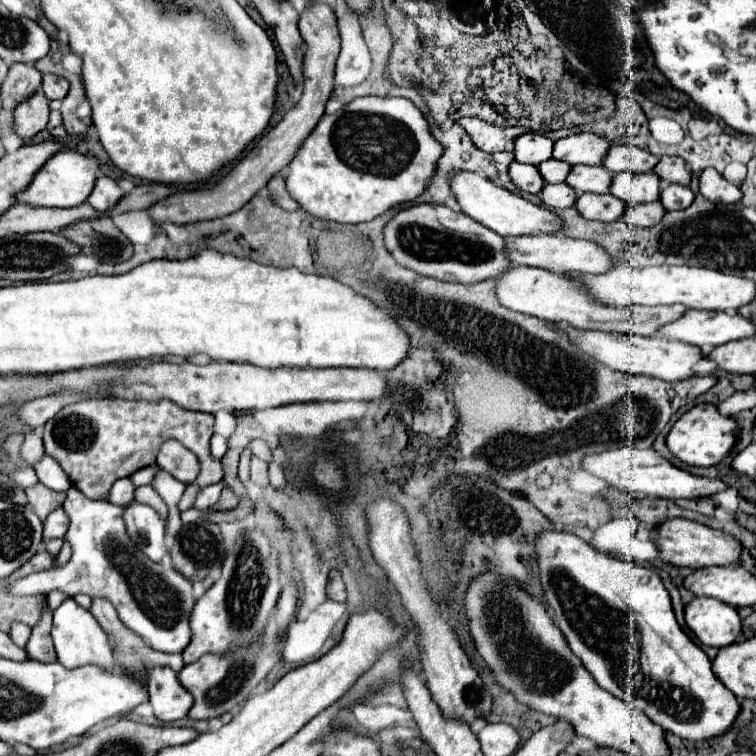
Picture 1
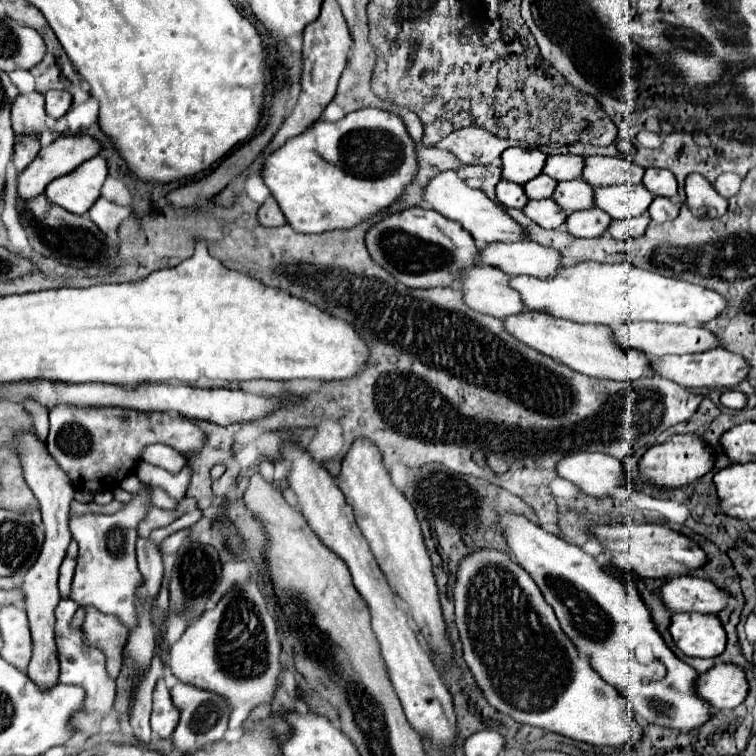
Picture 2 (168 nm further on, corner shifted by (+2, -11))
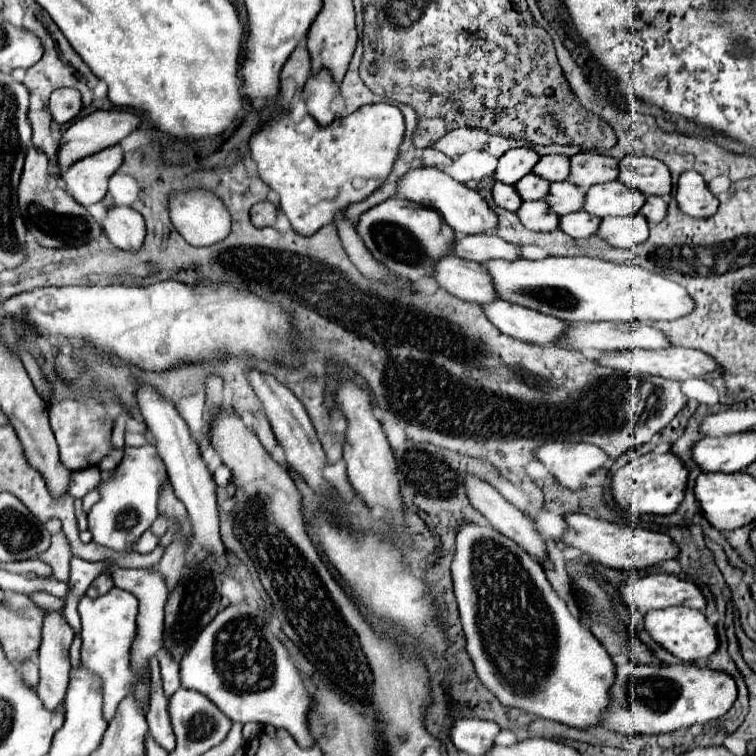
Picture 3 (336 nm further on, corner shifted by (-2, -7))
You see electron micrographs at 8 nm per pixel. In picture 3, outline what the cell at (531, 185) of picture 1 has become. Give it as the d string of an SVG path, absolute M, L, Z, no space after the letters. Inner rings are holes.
M496 182L494 184L492 196L494 196L494 202L500 208L506 208L510 212L516 212L520 208L520 204L522 204L522 198L516 192L516 188L514 186L508 186L508 184L502 184L502 182Z

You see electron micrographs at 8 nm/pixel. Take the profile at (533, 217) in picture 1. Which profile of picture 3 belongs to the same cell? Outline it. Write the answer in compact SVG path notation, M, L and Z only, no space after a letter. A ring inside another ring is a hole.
M416 168L404 174L398 180L398 196L438 210L448 226L458 234L490 234L498 226L496 212L476 190L456 182L452 176L438 168Z

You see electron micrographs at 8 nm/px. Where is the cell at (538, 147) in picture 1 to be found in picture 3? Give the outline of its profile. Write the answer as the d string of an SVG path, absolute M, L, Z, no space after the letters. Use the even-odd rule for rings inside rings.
M526 146L510 148L500 158L500 164L496 168L496 180L504 182L504 184L516 184L520 178L524 178L526 174L532 172L532 168L536 166L538 160L540 160L540 156L532 148L526 148Z

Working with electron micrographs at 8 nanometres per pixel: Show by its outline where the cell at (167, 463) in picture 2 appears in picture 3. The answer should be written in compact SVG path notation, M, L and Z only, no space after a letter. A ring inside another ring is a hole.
M126 432L126 446L144 446L144 444L152 444L152 436L148 432Z

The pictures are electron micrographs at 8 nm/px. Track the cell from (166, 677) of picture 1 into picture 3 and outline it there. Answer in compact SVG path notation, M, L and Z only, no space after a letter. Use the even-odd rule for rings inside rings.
M156 658L150 660L150 674L152 674L152 692L150 692L150 710L146 714L150 734L162 748L172 752L174 750L174 732L172 732L172 724L170 724L170 714L168 714L168 698L162 688L162 676L160 676Z

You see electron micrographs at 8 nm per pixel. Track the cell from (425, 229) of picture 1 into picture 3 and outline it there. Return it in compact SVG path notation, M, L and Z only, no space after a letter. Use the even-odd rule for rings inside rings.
M390 198L364 212L358 222L358 234L380 264L410 282L432 276L436 262L448 254L454 254L456 242L454 230L446 224L446 220L442 220L440 212L398 198Z

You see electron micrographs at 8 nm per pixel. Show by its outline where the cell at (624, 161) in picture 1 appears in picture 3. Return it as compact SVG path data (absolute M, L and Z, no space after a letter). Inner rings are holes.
M580 152L570 158L568 180L580 188L590 188L594 184L612 182L620 176L620 160L596 152Z

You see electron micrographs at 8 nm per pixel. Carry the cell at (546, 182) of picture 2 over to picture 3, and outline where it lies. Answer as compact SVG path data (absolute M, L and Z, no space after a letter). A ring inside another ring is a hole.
M530 172L516 182L516 190L522 200L544 200L546 192L550 190L550 182Z

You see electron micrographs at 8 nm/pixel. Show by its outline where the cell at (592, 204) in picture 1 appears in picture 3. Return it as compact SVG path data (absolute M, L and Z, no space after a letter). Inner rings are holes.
M582 210L582 212L572 212L566 216L560 216L560 230L572 238L588 238L598 232L600 222L602 222L602 218Z

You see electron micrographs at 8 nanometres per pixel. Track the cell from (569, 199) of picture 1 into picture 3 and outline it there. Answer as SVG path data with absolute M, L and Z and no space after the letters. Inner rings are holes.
M546 200L524 202L518 210L518 216L526 228L536 232L552 232L560 222L560 216L550 206L546 206Z

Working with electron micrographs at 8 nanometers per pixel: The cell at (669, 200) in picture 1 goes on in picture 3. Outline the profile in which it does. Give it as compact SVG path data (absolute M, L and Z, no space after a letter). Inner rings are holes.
M650 196L650 198L646 198L646 204L642 206L642 214L644 214L652 224L664 220L666 210L668 210L668 202L666 202L662 196Z

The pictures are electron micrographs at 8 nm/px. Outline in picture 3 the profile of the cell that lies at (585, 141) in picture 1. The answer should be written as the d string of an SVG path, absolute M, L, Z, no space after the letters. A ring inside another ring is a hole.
M550 154L550 156L542 156L538 160L538 164L534 166L534 172L550 182L558 182L558 180L566 180L570 174L570 158L562 156L562 154Z

